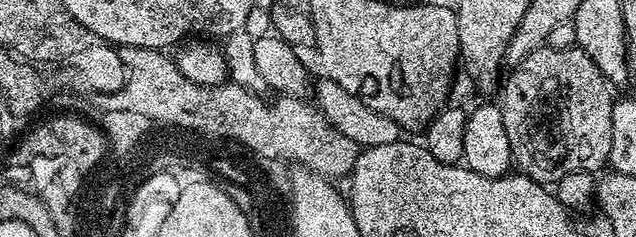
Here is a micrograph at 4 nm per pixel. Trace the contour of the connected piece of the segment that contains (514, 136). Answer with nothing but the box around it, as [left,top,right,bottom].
[499,45,614,184]

